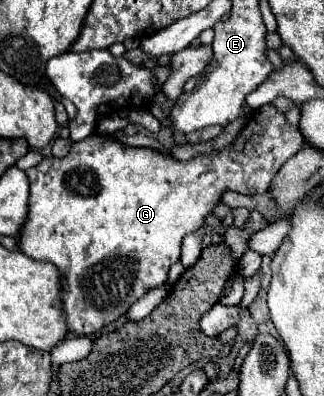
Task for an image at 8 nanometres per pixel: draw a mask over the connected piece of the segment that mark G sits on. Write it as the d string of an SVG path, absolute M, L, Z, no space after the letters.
M263 105L263 109L255 111L253 117L249 119L249 123L239 131L239 135L235 137L235 141L231 145L227 145L227 149L223 151L217 151L217 153L207 153L207 155L197 155L193 159L187 159L187 161L179 161L171 155L163 155L155 149L149 149L149 147L129 147L117 139L113 139L111 135L89 135L85 137L83 141L77 141L71 145L71 151L67 157L63 159L57 159L57 157L45 157L37 167L31 167L27 169L27 177L29 177L29 183L31 183L31 195L29 195L29 215L27 215L27 223L25 223L25 229L23 233L19 235L19 249L23 253L27 253L29 257L33 259L39 259L39 261L51 261L53 265L59 267L61 275L63 275L63 303L65 303L65 315L67 315L67 325L69 325L69 331L71 333L77 333L77 335L91 335L95 331L99 331L101 327L113 323L115 319L119 319L139 297L143 297L149 289L153 287L159 287L167 281L167 273L169 273L169 267L173 263L179 261L181 257L181 241L185 235L189 233L195 233L203 227L203 221L205 217L213 211L215 205L219 205L221 201L221 195L231 189L231 191L237 191L237 193L245 193L245 195L255 195L255 193L267 193L269 189L269 183L273 179L273 175L281 169L281 165L293 157L299 149L303 147L303 135L299 133L297 127L293 127L287 119L285 119L285 113L281 113L279 109L275 109L273 105Z

